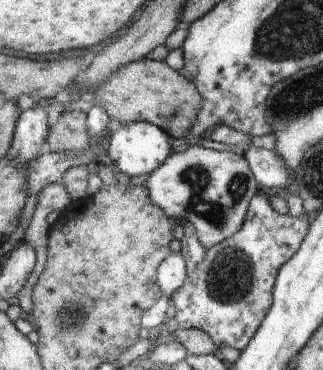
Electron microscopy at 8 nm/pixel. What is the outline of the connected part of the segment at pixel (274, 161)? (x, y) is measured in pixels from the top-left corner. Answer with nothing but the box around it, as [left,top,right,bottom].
[244,145,294,194]

